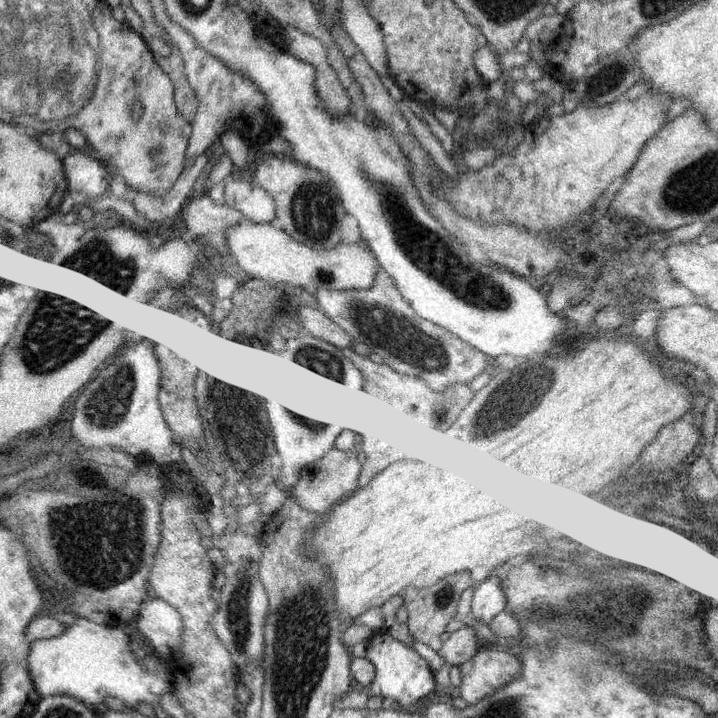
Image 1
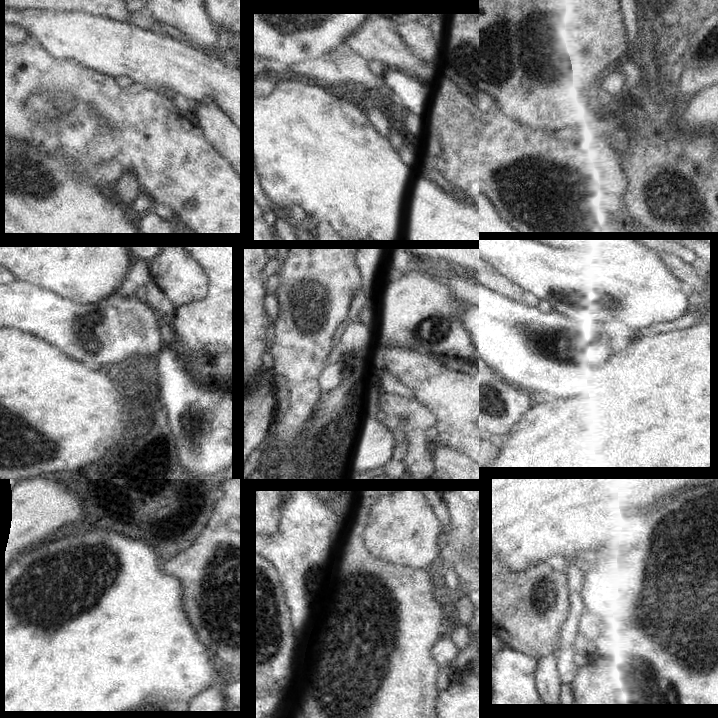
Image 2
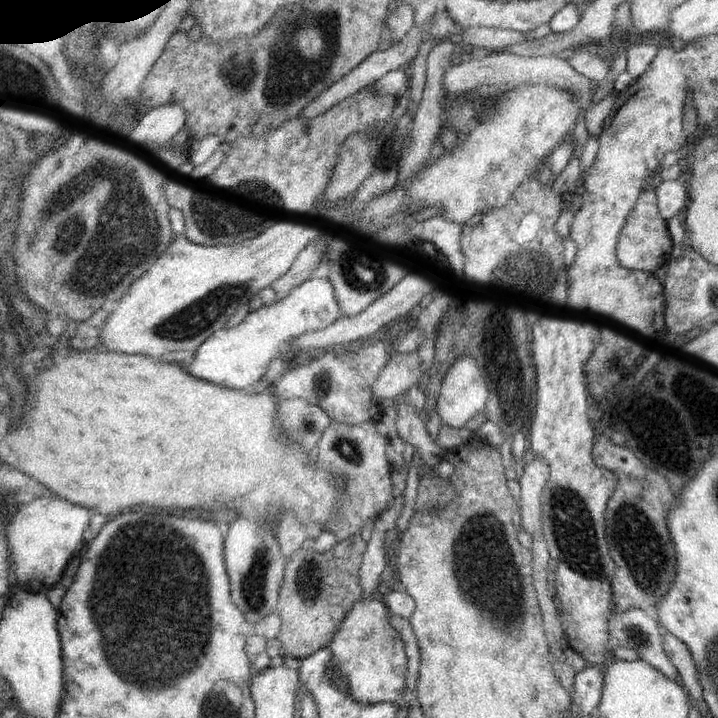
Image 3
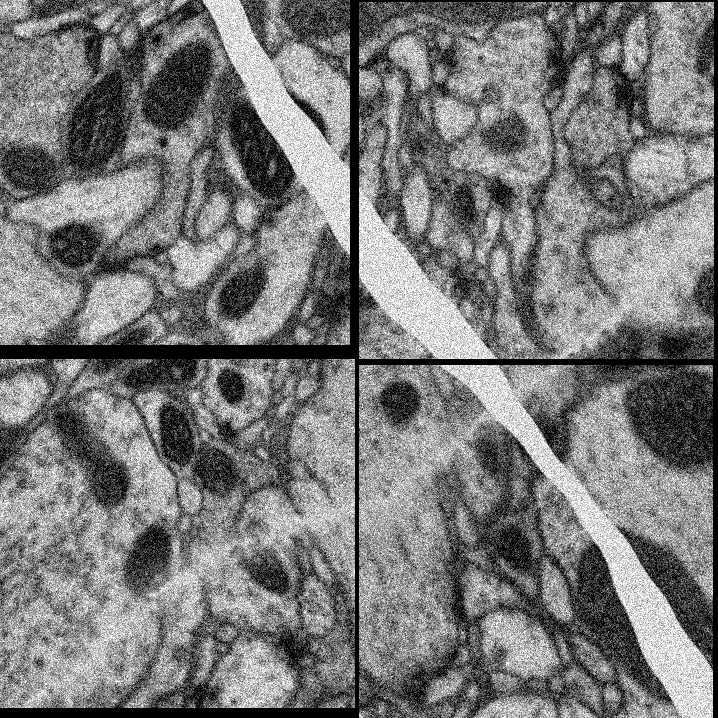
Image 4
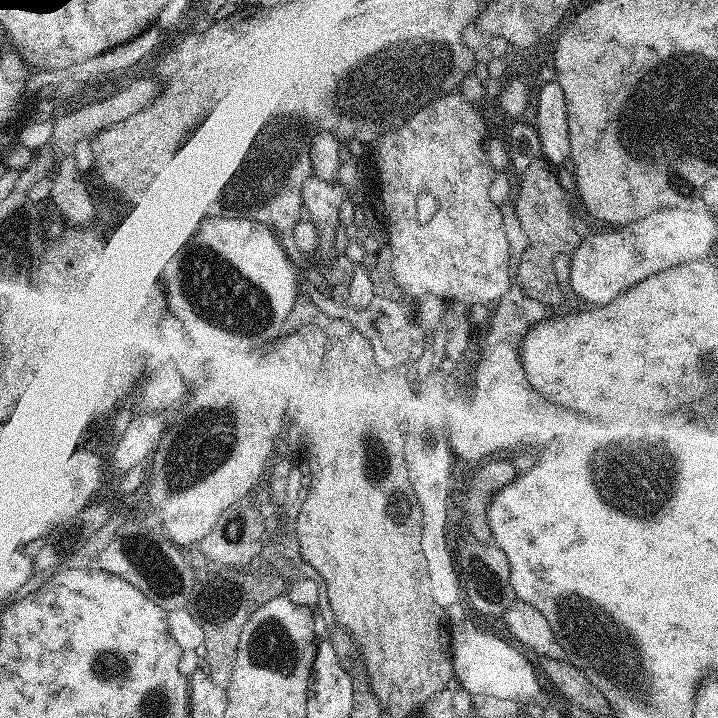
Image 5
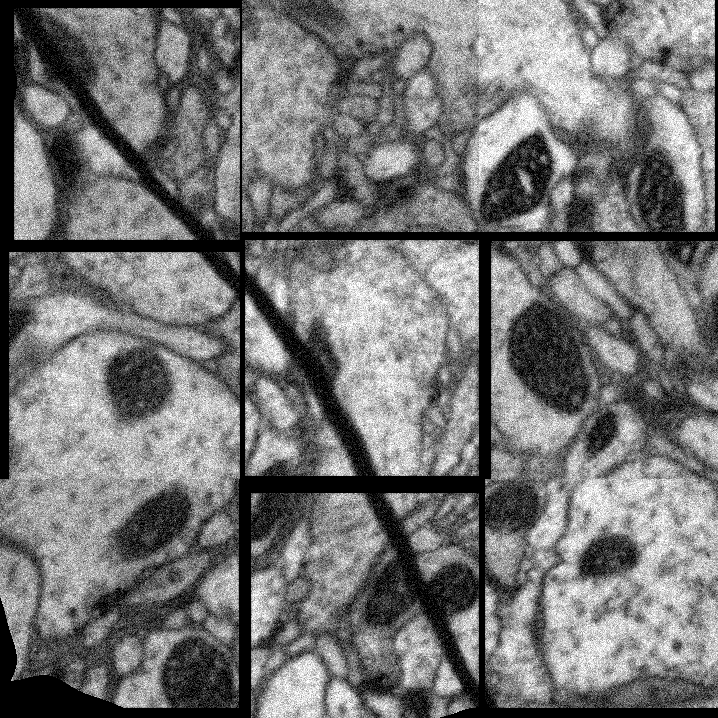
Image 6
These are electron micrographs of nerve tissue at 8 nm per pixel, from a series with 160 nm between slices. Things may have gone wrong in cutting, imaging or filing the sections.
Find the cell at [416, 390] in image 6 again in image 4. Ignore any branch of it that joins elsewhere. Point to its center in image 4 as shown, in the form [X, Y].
[371, 446]

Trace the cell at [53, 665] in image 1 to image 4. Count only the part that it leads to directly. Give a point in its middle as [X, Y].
[513, 643]

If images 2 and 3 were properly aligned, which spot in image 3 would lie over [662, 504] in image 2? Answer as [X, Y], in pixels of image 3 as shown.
[192, 532]

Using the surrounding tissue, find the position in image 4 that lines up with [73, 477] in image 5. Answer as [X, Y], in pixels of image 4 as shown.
[107, 304]

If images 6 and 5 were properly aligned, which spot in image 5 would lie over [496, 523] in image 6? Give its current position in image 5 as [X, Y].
[226, 608]

